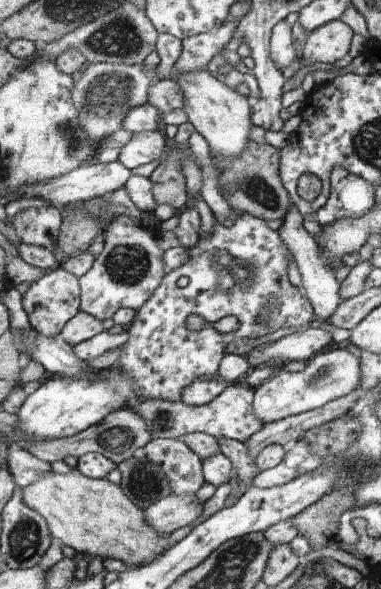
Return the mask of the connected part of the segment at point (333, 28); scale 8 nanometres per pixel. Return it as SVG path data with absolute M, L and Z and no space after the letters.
M334 20L317 27L308 35L303 58L309 62L337 62L345 58L351 50L351 40L355 32L343 20Z

